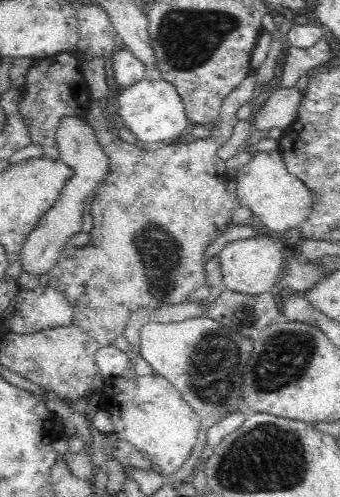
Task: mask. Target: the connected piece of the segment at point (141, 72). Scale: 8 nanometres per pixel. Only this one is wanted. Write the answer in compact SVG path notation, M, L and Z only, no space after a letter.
M125 48L116 50L111 58L115 82L121 89L148 78L146 66L130 50Z

